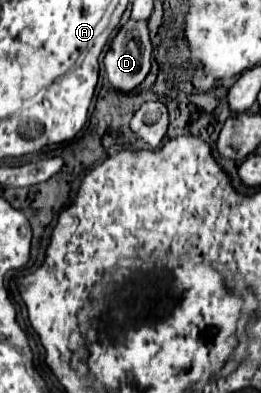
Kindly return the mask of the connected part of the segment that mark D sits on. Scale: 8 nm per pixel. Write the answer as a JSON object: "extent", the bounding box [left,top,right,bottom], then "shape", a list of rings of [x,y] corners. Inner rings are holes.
{"extent":[104,20,152,92],"shape":[[[128,20],[104,56],[104,68],[110,84],[116,90],[132,92],[150,72],[152,44],[148,28],[142,22]]]}

